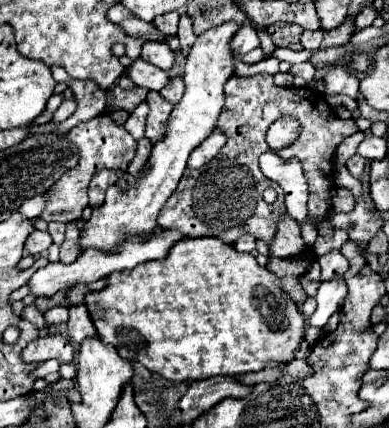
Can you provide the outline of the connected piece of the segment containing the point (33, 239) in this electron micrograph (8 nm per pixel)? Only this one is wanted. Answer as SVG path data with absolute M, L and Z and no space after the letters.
M33 231L33 233L29 235L27 243L25 243L25 251L27 251L29 255L35 255L35 257L37 257L41 251L49 249L51 243L53 243L53 239L51 239L51 235L49 235L47 231Z

